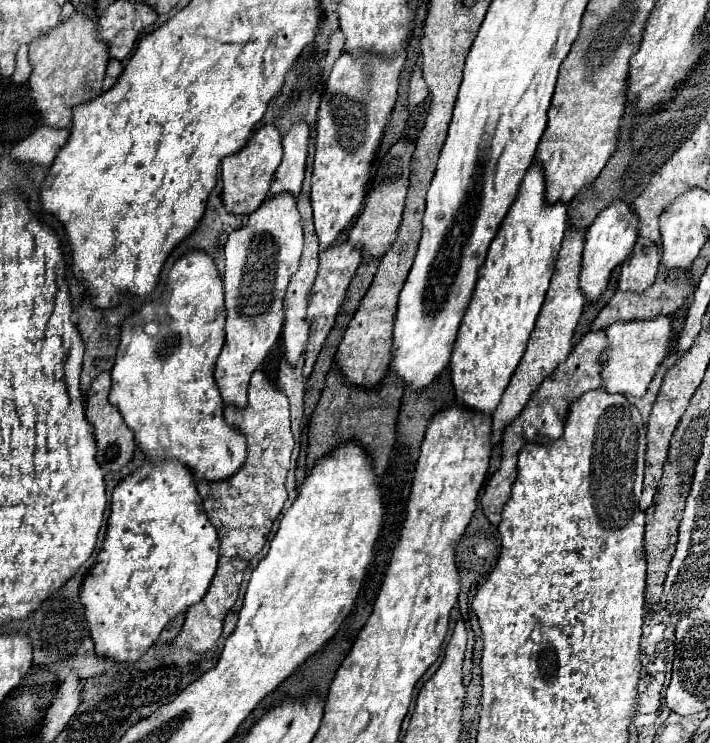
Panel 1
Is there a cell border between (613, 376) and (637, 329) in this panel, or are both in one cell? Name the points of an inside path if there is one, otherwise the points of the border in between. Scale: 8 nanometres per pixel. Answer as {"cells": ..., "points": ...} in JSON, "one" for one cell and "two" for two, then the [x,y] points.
{"cells":"one","points":[[627,353]]}

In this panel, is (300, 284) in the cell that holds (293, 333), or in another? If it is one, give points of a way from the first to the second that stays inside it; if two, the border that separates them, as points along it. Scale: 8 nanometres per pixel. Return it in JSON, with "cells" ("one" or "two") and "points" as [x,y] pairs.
{"cells":"one","points":[[298,309]]}

